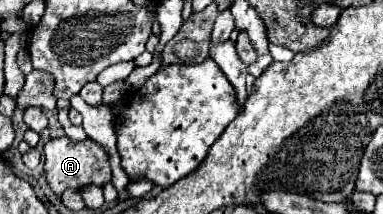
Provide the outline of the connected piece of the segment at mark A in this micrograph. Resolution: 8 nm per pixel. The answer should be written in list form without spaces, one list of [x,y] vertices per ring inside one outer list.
[[[55,138],[43,146],[43,152],[45,152],[45,174],[47,174],[47,180],[53,186],[55,194],[61,194],[65,188],[77,190],[87,184],[103,186],[105,182],[111,180],[109,158],[107,158],[105,150],[93,140],[71,142],[69,138]]]

